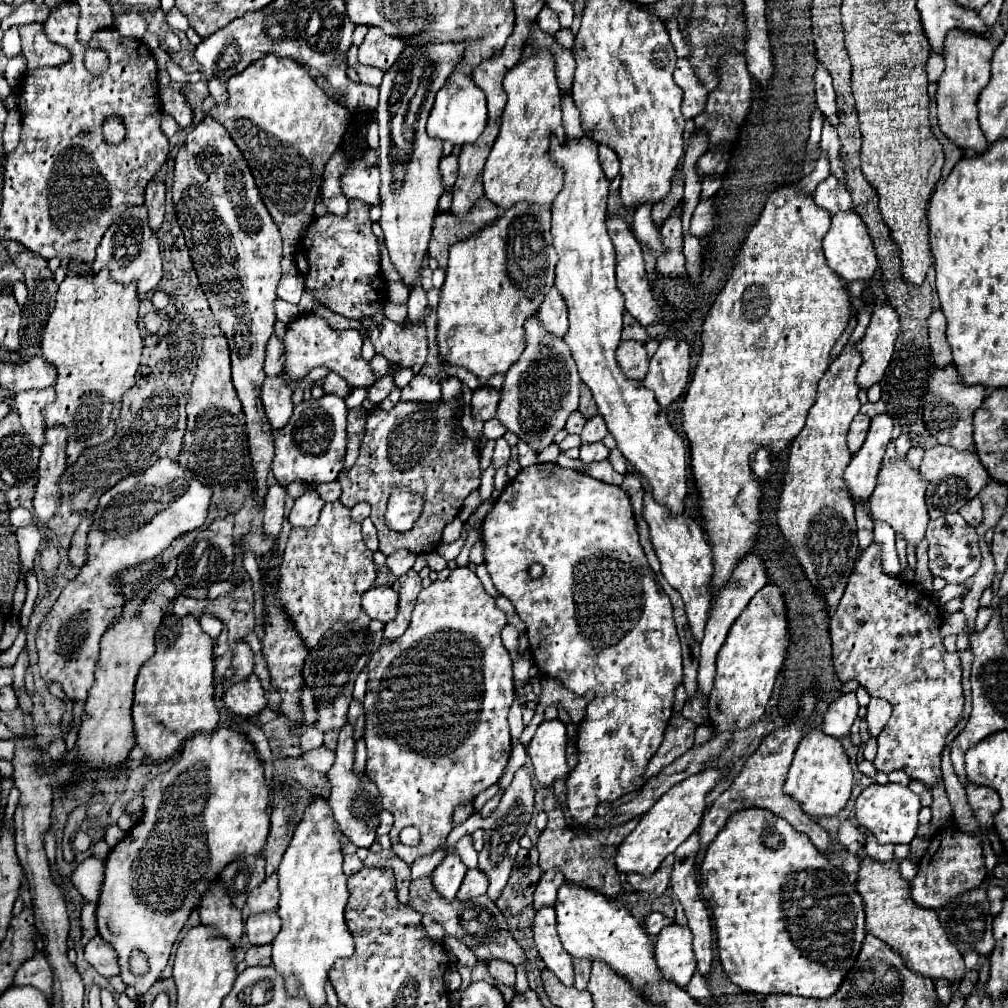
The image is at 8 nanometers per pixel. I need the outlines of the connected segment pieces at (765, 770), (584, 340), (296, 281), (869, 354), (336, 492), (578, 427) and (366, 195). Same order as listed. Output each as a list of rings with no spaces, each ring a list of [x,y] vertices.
[[[805,694],[803,700],[801,700],[801,712],[791,720],[789,726],[785,728],[779,728],[775,730],[771,736],[767,736],[761,746],[757,748],[757,752],[753,756],[747,758],[745,766],[743,766],[743,772],[735,778],[735,782],[731,784],[731,788],[727,788],[717,800],[715,804],[709,808],[709,812],[703,816],[703,824],[699,828],[699,836],[701,836],[701,844],[707,846],[715,836],[717,832],[725,826],[727,818],[739,810],[745,810],[745,808],[763,808],[763,810],[769,810],[773,812],[775,816],[781,816],[785,818],[797,832],[801,834],[807,834],[809,840],[819,848],[819,850],[829,850],[831,848],[831,840],[829,840],[829,834],[815,822],[815,820],[809,820],[809,816],[805,816],[805,812],[801,812],[801,806],[791,798],[791,796],[785,796],[783,792],[783,784],[785,784],[785,778],[787,778],[787,770],[789,770],[789,764],[793,760],[793,754],[797,750],[797,744],[803,736],[801,732],[801,724],[797,722],[799,718],[809,718],[809,714],[815,710],[815,694]]]
[[[551,136],[551,156],[553,160],[565,170],[565,184],[563,190],[557,194],[553,202],[553,222],[551,222],[551,234],[553,234],[553,246],[559,254],[559,264],[555,270],[555,286],[559,288],[561,296],[565,298],[569,306],[569,332],[565,334],[565,342],[571,348],[573,360],[579,368],[581,380],[591,388],[593,400],[599,406],[599,414],[603,416],[609,432],[617,440],[617,448],[621,454],[629,460],[629,464],[649,480],[653,486],[653,496],[665,504],[671,514],[683,512],[683,498],[687,494],[687,456],[685,456],[685,444],[681,436],[671,428],[665,410],[657,404],[653,392],[643,386],[643,382],[627,378],[615,358],[615,352],[621,344],[621,330],[623,330],[623,296],[615,286],[615,248],[607,234],[605,226],[605,212],[607,212],[607,198],[610,194],[610,180],[605,178],[599,156],[597,156],[597,142],[583,136],[581,140],[569,140],[565,144],[559,144],[557,136]]]
[[[285,274],[279,282],[279,288],[277,288],[277,296],[289,304],[299,304],[301,300],[301,294],[303,294],[305,286],[303,286],[303,280],[301,280],[301,274]]]
[[[875,306],[869,328],[859,342],[863,364],[857,374],[857,386],[867,390],[877,384],[893,356],[895,338],[899,332],[899,316],[891,306]]]
[[[335,480],[335,482],[329,482],[329,484],[317,484],[315,490],[319,492],[319,496],[325,500],[325,502],[335,502],[341,498],[341,484]]]
[[[573,412],[573,416],[569,416],[569,420],[567,420],[565,430],[569,434],[579,434],[583,430],[583,426],[585,426],[585,418],[579,412]]]
[[[361,158],[351,160],[343,174],[343,192],[349,198],[359,198],[367,206],[381,204],[379,168],[367,168]]]

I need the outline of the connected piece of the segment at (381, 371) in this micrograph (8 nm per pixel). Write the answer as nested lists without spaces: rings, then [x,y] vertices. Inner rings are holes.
[[[375,354],[375,358],[371,360],[371,372],[373,372],[373,376],[379,380],[379,378],[383,378],[387,372],[389,372],[389,362],[381,356],[381,354]]]

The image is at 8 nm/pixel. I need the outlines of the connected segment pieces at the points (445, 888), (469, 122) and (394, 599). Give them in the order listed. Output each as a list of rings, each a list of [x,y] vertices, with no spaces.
[[[449,852],[443,862],[433,870],[433,886],[443,898],[453,900],[465,878],[465,872],[467,866],[461,862],[461,858],[455,852]]]
[[[453,72],[441,92],[435,96],[435,106],[431,110],[429,122],[427,122],[427,134],[439,140],[449,140],[453,144],[467,144],[475,142],[487,124],[487,100],[481,88],[475,86],[471,76]]]
[[[375,586],[363,596],[363,610],[371,620],[379,620],[387,624],[397,616],[399,594],[389,586]]]

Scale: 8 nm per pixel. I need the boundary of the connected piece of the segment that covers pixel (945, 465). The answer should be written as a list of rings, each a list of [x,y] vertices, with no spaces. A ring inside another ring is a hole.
[[[935,446],[925,450],[925,456],[921,460],[921,474],[929,482],[925,500],[931,520],[937,520],[939,516],[949,512],[957,512],[963,504],[973,500],[981,492],[981,488],[989,482],[989,474],[973,450],[961,452],[951,446]]]

